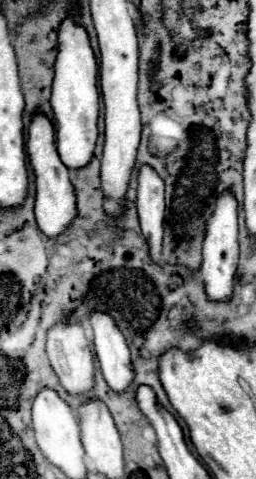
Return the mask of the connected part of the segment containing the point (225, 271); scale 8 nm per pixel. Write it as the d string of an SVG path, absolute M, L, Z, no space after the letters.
M225 191L217 199L217 207L207 221L207 235L203 241L203 265L199 277L205 285L205 293L209 301L229 301L233 297L233 283L237 273L237 257L239 257L239 243L237 243L237 201L231 191Z

